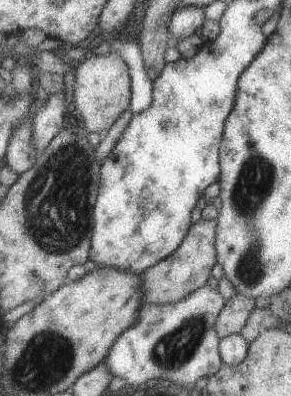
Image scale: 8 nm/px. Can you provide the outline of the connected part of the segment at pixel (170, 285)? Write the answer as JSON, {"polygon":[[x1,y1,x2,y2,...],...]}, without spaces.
{"polygon":[[201,219,193,224,183,242,168,258,157,262,141,274,141,302,145,304,173,303,189,296,207,284,211,270,217,264,217,221]]}

